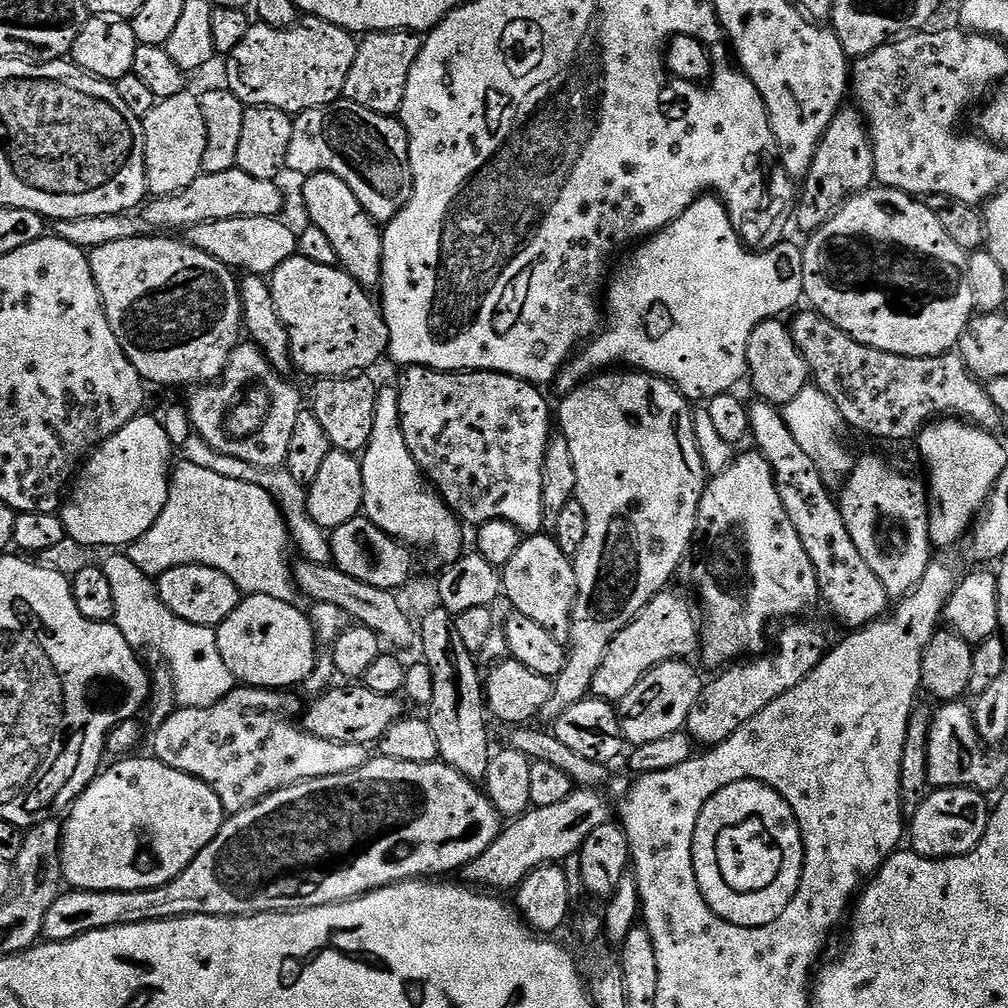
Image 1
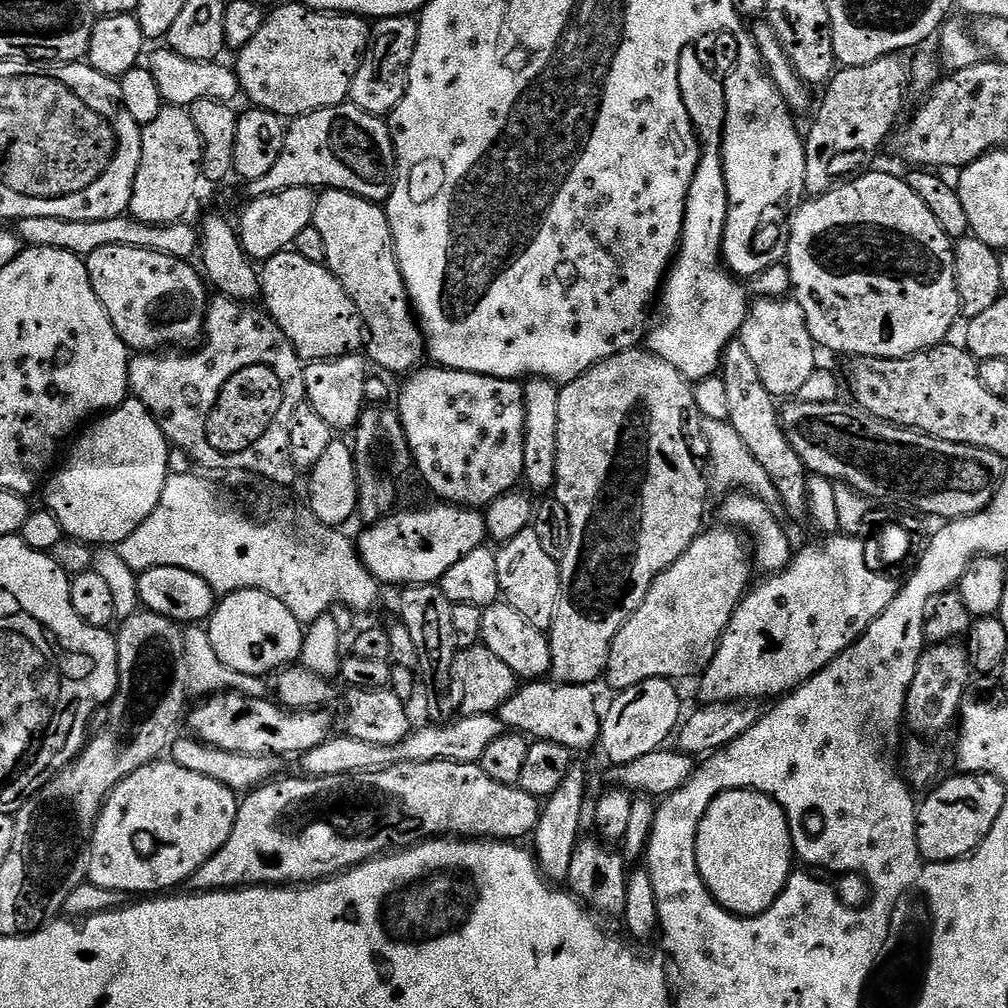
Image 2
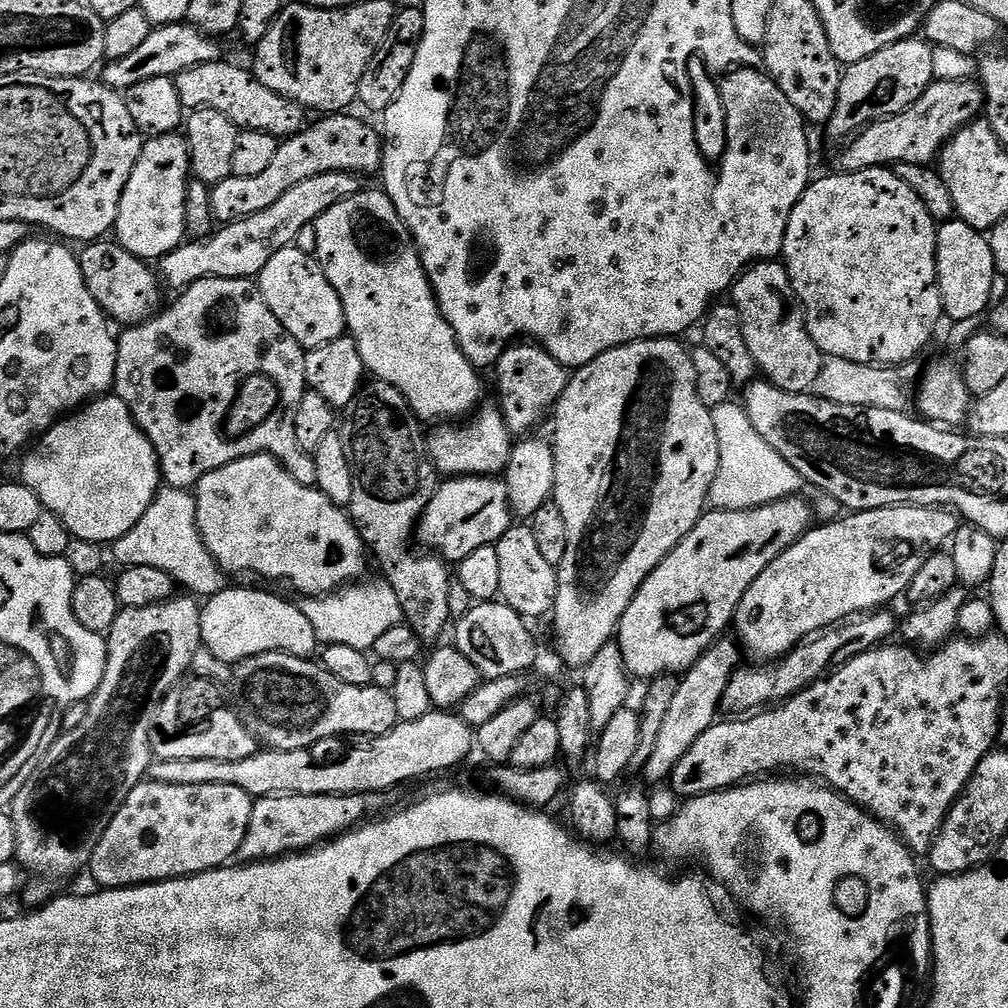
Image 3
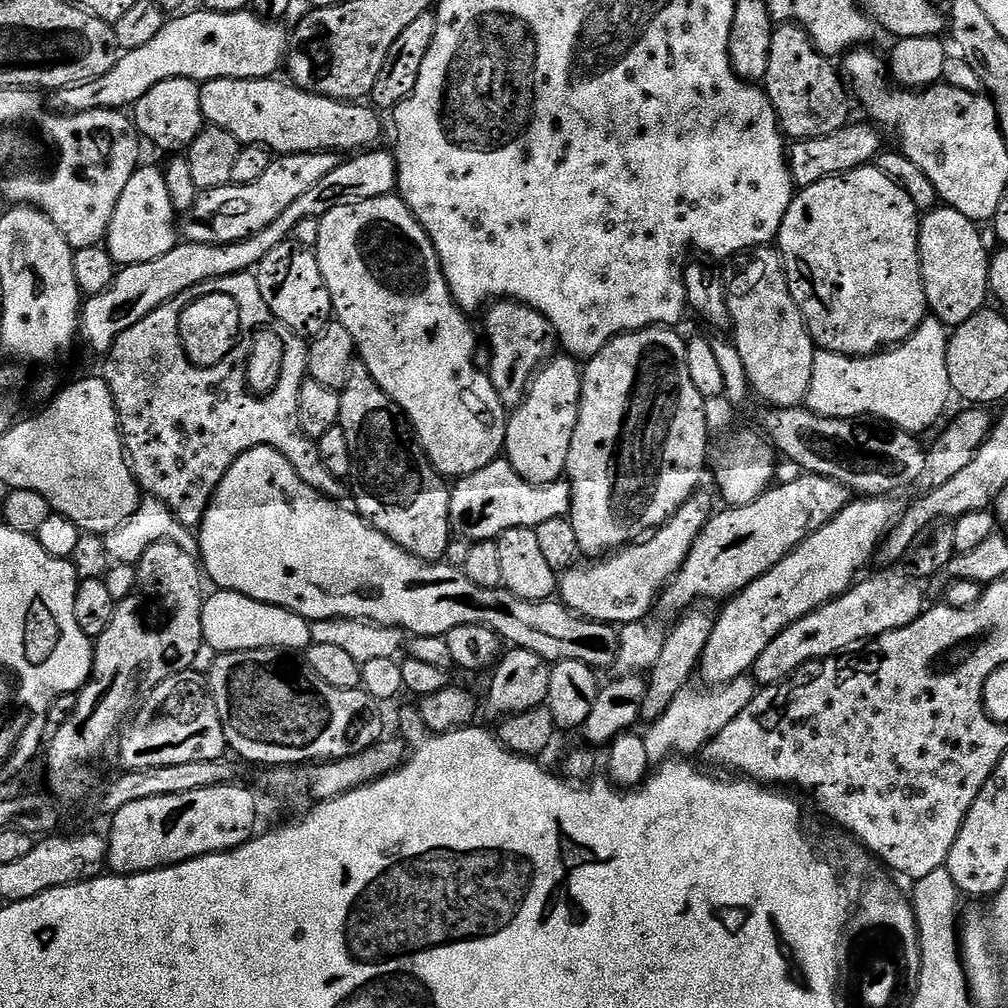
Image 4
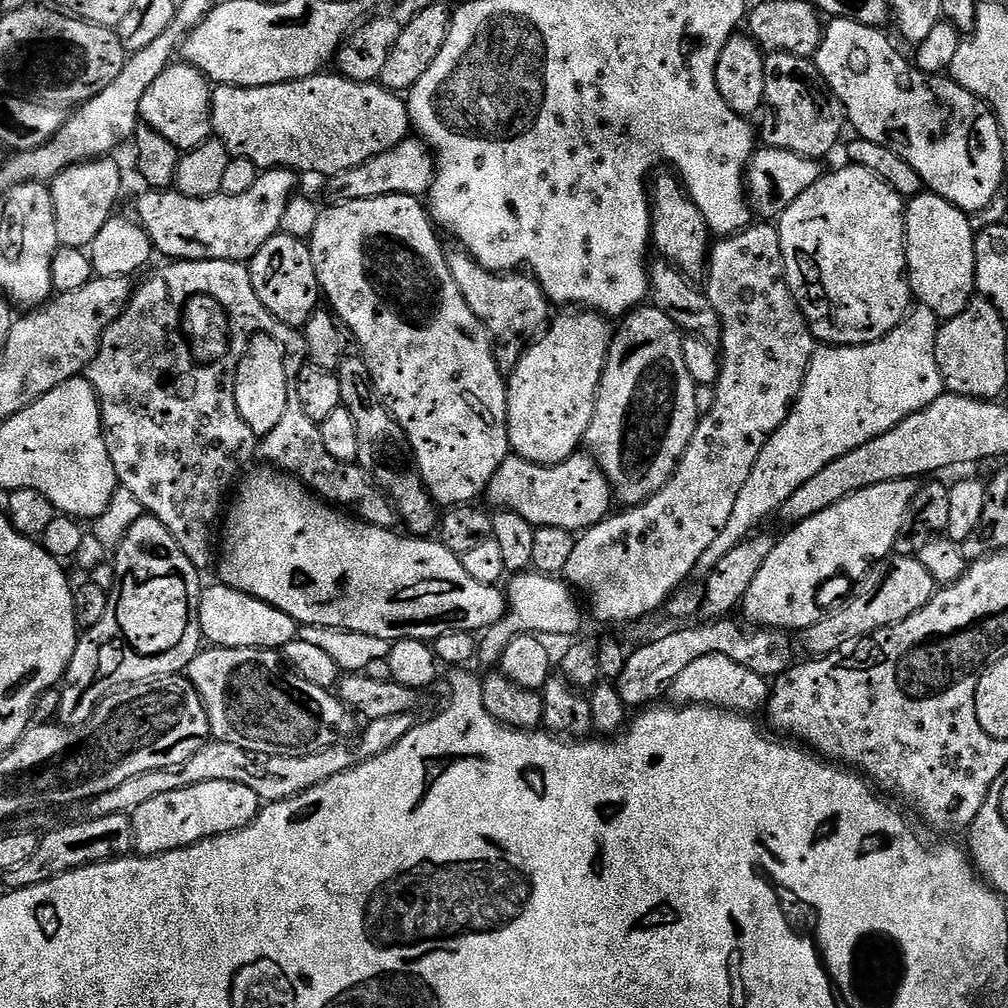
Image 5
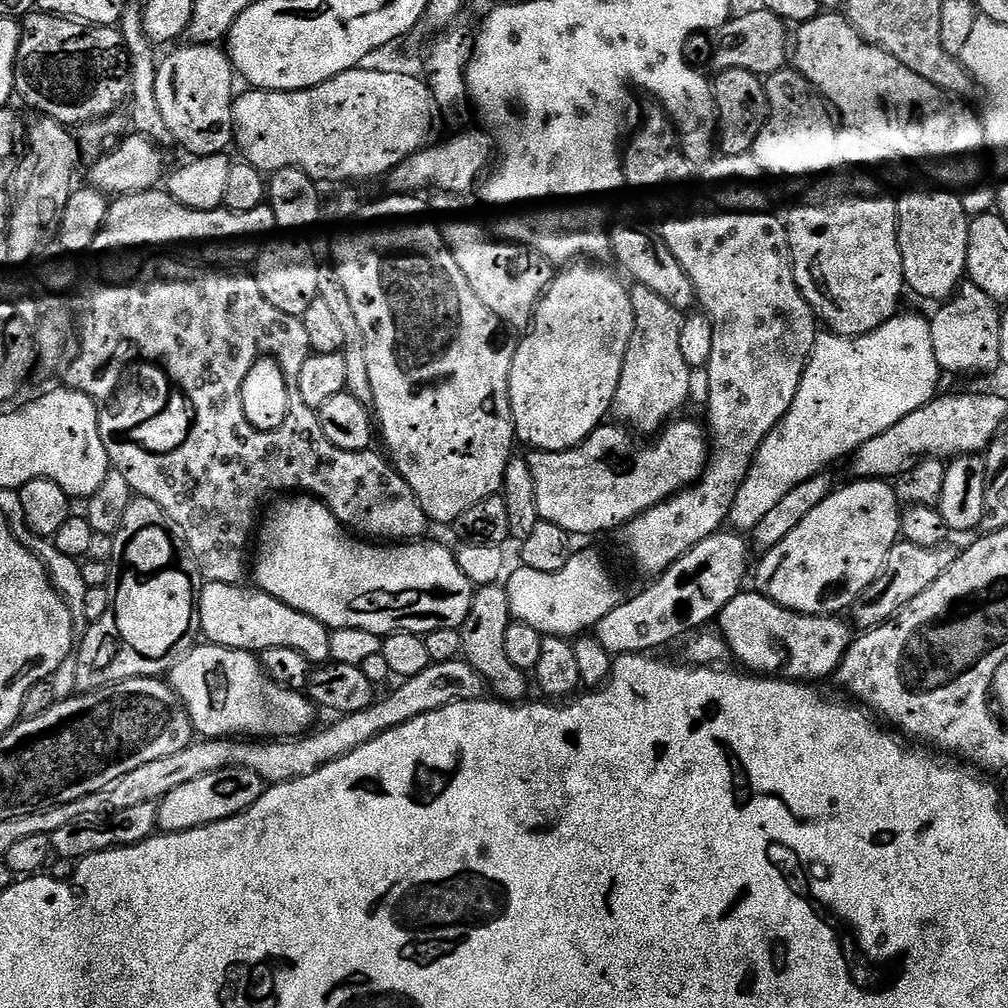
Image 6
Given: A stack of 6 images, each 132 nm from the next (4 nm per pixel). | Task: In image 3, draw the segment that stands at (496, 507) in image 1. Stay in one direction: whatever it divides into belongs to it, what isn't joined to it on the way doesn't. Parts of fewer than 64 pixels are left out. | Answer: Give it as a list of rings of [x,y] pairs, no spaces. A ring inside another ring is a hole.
[[[481,407],[467,422],[457,426],[452,422],[444,422],[427,437],[428,454],[437,473],[444,478],[458,476],[494,476],[499,477],[508,467],[512,456],[514,437],[506,426],[504,415],[499,407]],[[473,419],[473,420],[472,420]],[[472,420],[472,421],[471,421]],[[468,423],[469,424],[464,424]],[[464,424],[464,425],[463,425]],[[460,427],[461,428],[456,428]]]

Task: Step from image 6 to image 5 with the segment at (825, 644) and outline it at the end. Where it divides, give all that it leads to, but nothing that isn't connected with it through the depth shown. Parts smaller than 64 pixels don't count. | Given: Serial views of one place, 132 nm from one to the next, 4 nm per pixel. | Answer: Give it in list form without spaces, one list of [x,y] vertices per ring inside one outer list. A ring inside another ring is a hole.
[[[734,619],[699,622],[693,628],[680,626],[677,632],[668,632],[633,652],[631,649],[622,666],[622,674],[614,680],[624,705],[629,710],[640,710],[663,701],[660,699],[671,693],[678,674],[682,674],[682,670],[686,670],[686,666],[691,666],[697,658],[706,658],[706,654],[726,654],[726,658],[734,658],[734,662],[765,678],[781,676],[787,668],[797,663],[796,644],[792,641],[795,639],[785,629],[762,628]]]

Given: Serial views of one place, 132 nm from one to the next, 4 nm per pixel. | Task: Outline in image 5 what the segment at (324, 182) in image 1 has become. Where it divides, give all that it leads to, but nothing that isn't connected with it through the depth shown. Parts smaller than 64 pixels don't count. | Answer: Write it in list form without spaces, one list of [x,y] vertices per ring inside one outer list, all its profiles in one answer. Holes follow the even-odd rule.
[[[379,196],[369,200],[346,200],[325,207],[318,218],[318,226],[310,237],[310,247],[314,258],[314,270],[318,274],[318,282],[327,307],[338,317],[341,325],[357,340],[366,366],[370,366],[370,374],[374,378],[376,388],[383,396],[388,409],[394,418],[406,430],[410,438],[410,446],[416,455],[420,473],[424,479],[432,499],[440,506],[470,504],[483,497],[488,491],[488,483],[494,478],[498,466],[510,455],[508,447],[508,385],[505,373],[501,372],[496,361],[496,350],[492,335],[486,330],[484,323],[466,306],[466,298],[462,298],[462,290],[458,290],[458,282],[454,282],[454,274],[450,274],[450,266],[444,257],[445,245],[440,245],[436,237],[437,229],[429,209],[415,196]]]

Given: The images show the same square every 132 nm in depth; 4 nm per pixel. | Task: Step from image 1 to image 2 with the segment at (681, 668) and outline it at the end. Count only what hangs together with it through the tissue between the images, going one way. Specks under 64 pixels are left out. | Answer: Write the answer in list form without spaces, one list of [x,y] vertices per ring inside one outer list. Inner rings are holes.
[[[647,680],[646,682],[642,682],[638,686],[630,686],[625,692],[619,693],[615,698],[616,701],[613,702],[612,705],[609,706],[608,712],[607,708],[606,711],[603,713],[601,722],[600,722],[600,743],[599,747],[601,749],[604,748],[604,756],[606,759],[609,760],[609,765],[615,766],[617,764],[625,764],[626,762],[634,762],[638,758],[642,758],[646,754],[650,754],[651,752],[658,752],[661,751],[665,747],[664,744],[668,740],[668,735],[675,733],[677,731],[678,725],[681,723],[682,720],[682,712],[680,716],[680,696],[676,693],[677,685],[670,680]]]

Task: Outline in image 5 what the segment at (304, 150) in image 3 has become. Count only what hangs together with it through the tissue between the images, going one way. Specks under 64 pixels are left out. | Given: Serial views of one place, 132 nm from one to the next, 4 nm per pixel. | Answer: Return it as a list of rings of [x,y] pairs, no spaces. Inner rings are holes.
[[[290,168],[261,171],[258,182],[246,194],[190,198],[175,190],[148,190],[136,200],[135,219],[150,234],[152,247],[169,261],[235,260],[251,261],[252,257],[282,229],[282,214],[297,195],[297,173]]]

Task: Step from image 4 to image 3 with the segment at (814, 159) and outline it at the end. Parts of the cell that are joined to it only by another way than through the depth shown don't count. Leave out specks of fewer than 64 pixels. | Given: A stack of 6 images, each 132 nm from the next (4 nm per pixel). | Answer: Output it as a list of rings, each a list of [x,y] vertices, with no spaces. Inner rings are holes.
[[[975,79],[937,80],[918,98],[918,102],[906,109],[902,114],[887,116],[884,120],[876,120],[860,129],[851,140],[839,149],[837,169],[840,172],[861,172],[867,168],[882,168],[897,164],[931,165],[939,157],[940,152],[955,138],[961,130],[972,123],[985,111],[984,90]]]

